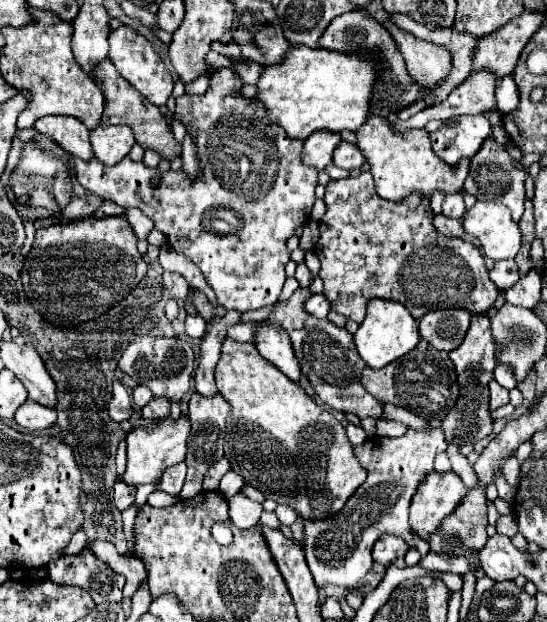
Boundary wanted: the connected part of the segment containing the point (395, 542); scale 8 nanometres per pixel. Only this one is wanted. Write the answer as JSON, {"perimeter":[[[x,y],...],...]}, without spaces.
{"perimeter":[[[383,535],[379,543],[373,547],[373,561],[389,567],[397,557],[403,557],[407,551],[407,545],[403,545],[401,539],[395,539],[393,535]]]}

